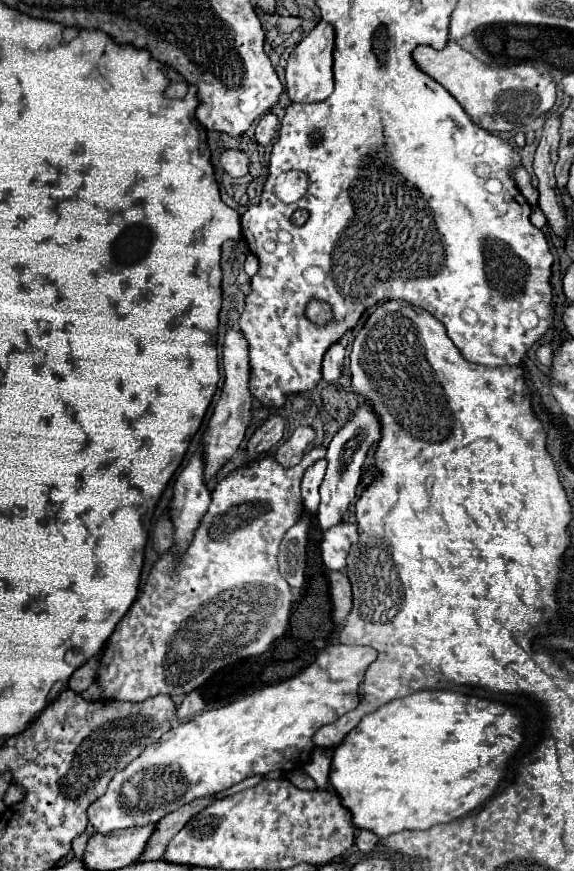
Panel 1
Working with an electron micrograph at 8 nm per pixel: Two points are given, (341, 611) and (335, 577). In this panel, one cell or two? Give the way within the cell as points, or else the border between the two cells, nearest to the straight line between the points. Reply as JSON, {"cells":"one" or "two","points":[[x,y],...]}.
{"cells":"one","points":[[339,592]]}

